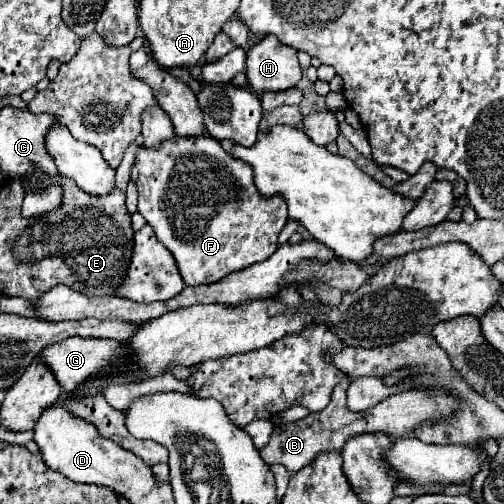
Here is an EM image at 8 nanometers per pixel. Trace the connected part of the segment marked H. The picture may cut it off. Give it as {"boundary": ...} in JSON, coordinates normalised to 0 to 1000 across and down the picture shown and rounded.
{"boundary":[[[530,69],[494,93],[486,149],[506,185],[585,173],[597,157],[589,101],[565,93],[546,69]]]}

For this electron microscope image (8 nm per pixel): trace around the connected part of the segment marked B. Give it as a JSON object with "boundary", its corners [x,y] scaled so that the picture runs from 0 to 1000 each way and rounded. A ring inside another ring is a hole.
{"boundary":[[[681,752],[665,776],[661,776],[661,792],[657,800],[633,815],[633,819],[613,819],[605,831],[581,835],[581,839],[558,839],[542,851],[534,879],[514,891],[518,911],[530,923],[562,923],[569,935],[585,938],[597,927],[605,927],[609,919],[617,919],[633,899],[641,895],[677,895],[685,875],[700,863],[716,863],[716,859],[744,859],[756,855],[764,859],[772,871],[792,871],[792,867],[812,867],[812,855],[819,855],[819,847],[831,847],[835,835],[843,831],[871,831],[875,823],[891,823],[911,808],[911,796],[891,784],[891,780],[875,780],[875,776],[800,776],[792,784],[776,784],[768,792],[760,792],[756,800],[748,800],[744,808],[716,815],[716,819],[700,819],[688,812],[688,768],[692,768],[696,752]]]}

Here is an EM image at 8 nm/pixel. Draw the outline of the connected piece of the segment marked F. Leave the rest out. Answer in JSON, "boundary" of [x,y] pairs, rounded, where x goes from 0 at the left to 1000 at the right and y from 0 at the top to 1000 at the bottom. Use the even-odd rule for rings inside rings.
{"boundary":[[[415,268],[347,272],[319,280],[312,292],[280,288],[260,331],[260,355],[276,379],[276,423],[304,450],[312,474],[343,502],[367,565],[419,565],[462,538],[534,514],[569,442],[565,399],[518,391],[502,367],[502,335],[446,304],[438,284]]]}

